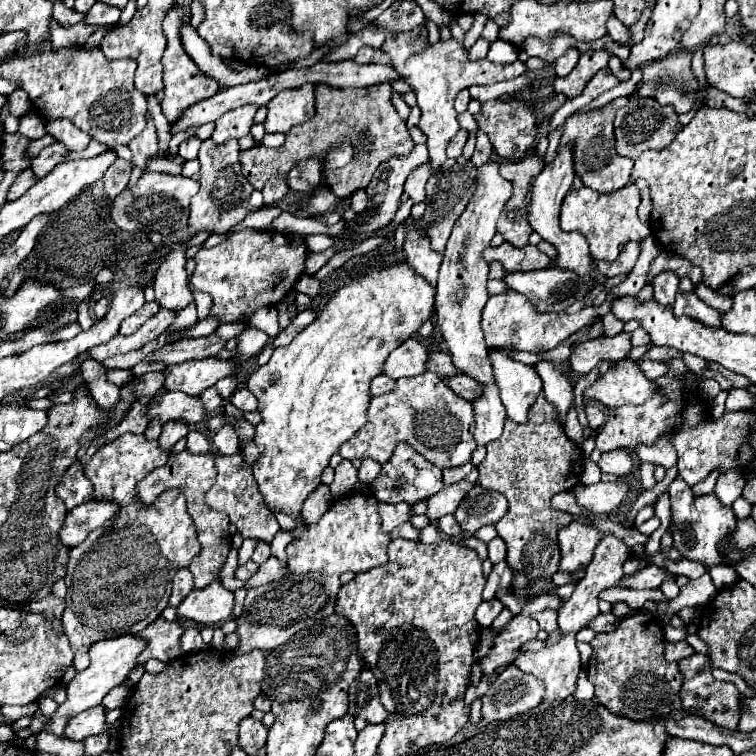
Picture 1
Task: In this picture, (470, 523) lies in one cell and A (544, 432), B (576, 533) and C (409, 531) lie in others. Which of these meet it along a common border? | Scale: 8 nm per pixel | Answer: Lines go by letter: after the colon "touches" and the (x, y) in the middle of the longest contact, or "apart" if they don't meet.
A: touches (502, 494)
B: apart
C: apart

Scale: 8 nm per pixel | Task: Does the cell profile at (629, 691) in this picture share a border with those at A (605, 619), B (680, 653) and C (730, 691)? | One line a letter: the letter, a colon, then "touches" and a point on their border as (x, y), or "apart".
A: touches (609, 630)
B: touches (664, 655)
C: touches (681, 684)

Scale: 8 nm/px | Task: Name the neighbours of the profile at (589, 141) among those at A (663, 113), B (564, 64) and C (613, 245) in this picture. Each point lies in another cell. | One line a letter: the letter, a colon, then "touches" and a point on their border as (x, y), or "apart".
A: touches (614, 134)
B: apart
C: touches (606, 192)

